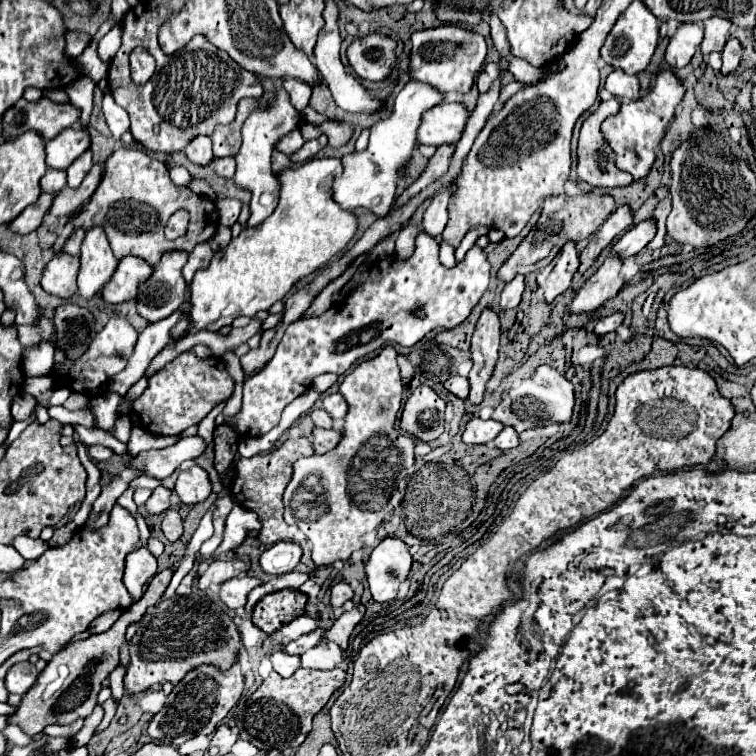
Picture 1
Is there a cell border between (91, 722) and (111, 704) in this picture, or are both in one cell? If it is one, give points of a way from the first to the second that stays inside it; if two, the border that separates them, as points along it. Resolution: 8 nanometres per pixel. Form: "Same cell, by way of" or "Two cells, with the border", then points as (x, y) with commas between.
Two cells, with the border (95, 735), (95, 730), (98, 727), (98, 725), (102, 722), (102, 719), (104, 717), (104, 709), (102, 705)

